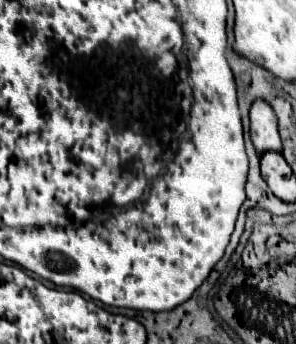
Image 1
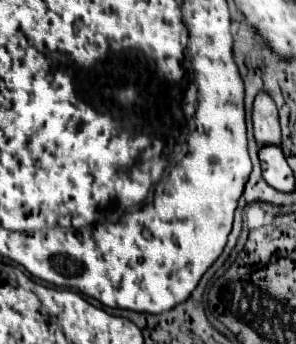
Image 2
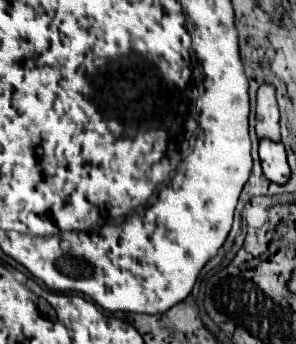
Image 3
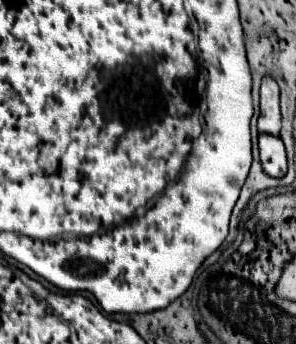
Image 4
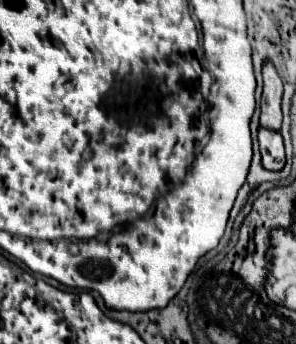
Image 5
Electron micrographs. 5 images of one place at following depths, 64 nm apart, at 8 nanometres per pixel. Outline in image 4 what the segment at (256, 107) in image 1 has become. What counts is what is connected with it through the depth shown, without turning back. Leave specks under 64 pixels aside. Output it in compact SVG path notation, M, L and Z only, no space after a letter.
M272 76L262 78L258 130L274 136L280 132L280 86Z

